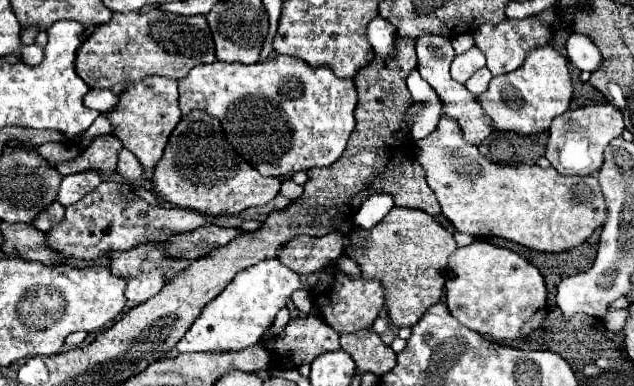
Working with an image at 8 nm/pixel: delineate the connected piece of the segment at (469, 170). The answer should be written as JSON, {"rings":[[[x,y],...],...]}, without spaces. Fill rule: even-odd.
{"rings":[[[441,116],[435,130],[415,142],[415,160],[423,166],[427,184],[435,192],[443,216],[449,218],[459,232],[471,236],[497,236],[539,252],[563,252],[583,244],[605,220],[605,200],[595,176],[563,176],[555,168],[543,170],[537,164],[495,164],[485,158],[475,144],[463,138],[453,118]]]}

